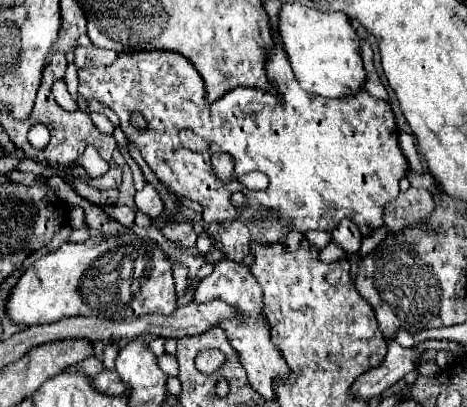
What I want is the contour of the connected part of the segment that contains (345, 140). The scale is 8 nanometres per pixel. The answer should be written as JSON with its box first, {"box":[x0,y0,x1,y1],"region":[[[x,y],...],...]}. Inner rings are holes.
{"box":[78,45,408,237],"region":[[[274,45],[274,57],[270,57],[268,65],[268,77],[272,79],[278,97],[274,97],[268,91],[248,89],[248,87],[236,87],[234,91],[226,93],[214,103],[204,103],[202,89],[204,81],[198,75],[198,71],[186,61],[184,57],[178,57],[176,53],[166,51],[142,51],[142,53],[122,53],[118,59],[108,67],[86,67],[78,69],[80,85],[78,93],[90,101],[96,99],[102,105],[110,107],[120,117],[120,127],[124,135],[136,145],[142,159],[148,163],[148,167],[154,171],[154,175],[176,195],[186,197],[192,201],[198,201],[204,207],[204,221],[206,223],[222,223],[222,221],[258,221],[264,213],[276,211],[278,221],[288,227],[290,231],[334,231],[338,227],[338,221],[348,217],[356,223],[362,237],[372,235],[376,229],[384,227],[384,207],[398,197],[398,181],[402,175],[408,173],[408,161],[398,145],[398,131],[394,123],[394,113],[384,99],[370,97],[368,91],[362,87],[354,95],[330,99],[330,97],[318,97],[314,93],[306,93],[298,81],[294,81],[294,73],[290,69],[290,63],[286,61],[286,53],[282,53],[282,47]],[[140,111],[144,119],[148,121],[148,129],[138,133],[130,125],[130,113]],[[182,129],[194,131],[198,137],[206,139],[210,147],[206,151],[190,151],[180,145],[178,133]],[[224,151],[234,157],[234,181],[224,185],[218,183],[218,179],[210,171],[210,153]],[[250,171],[262,171],[268,175],[270,185],[264,191],[252,191],[246,185],[242,185],[236,177],[246,175]],[[234,191],[242,191],[248,199],[248,207],[242,211],[234,209],[230,205],[230,195]]]}

